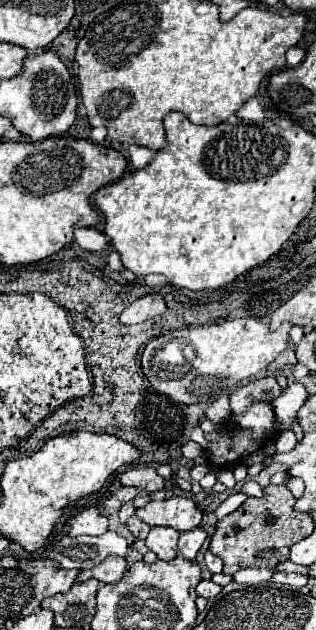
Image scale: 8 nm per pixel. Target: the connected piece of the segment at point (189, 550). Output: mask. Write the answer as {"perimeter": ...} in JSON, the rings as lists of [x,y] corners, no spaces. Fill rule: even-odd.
{"perimeter":[[[197,527],[193,531],[187,531],[187,533],[181,533],[181,537],[179,537],[179,555],[189,559],[189,561],[195,561],[195,555],[201,549],[205,537],[207,537],[207,533],[201,527]]]}

